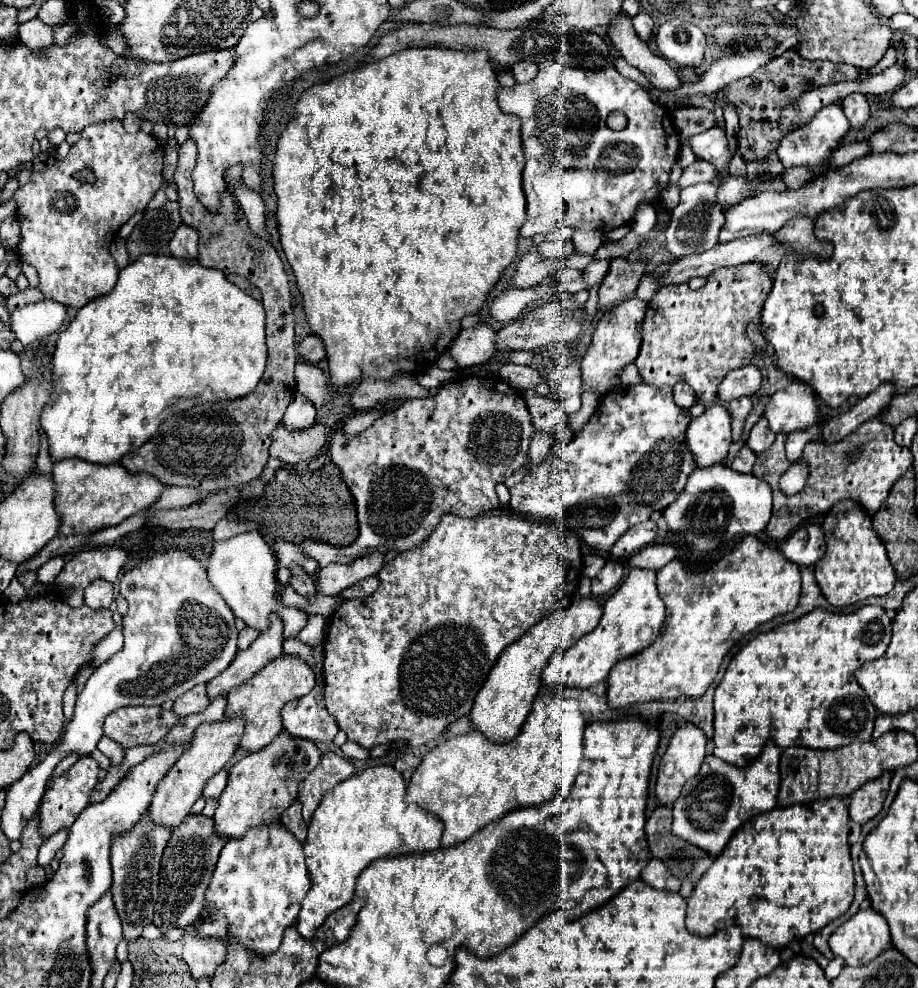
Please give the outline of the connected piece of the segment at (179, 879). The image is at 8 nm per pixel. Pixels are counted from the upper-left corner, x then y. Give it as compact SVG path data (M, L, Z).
M189 814L171 834L167 848L163 852L161 860L161 884L159 884L159 900L155 904L155 920L153 924L159 926L159 930L171 930L171 928L183 928L199 918L199 912L203 912L203 900L205 890L209 886L209 880L213 876L213 868L219 860L219 852L223 850L227 838L219 836L213 826L213 818L207 818L203 814Z

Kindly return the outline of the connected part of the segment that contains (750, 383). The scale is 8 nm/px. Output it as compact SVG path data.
M743 366L731 370L719 386L719 398L731 402L735 398L753 396L761 388L761 370L757 366Z

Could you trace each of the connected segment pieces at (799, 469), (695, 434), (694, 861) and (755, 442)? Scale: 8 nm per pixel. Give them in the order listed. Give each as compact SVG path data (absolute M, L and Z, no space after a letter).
M795 464L787 470L787 474L781 478L781 490L785 494L797 494L803 490L807 480L807 466L805 464Z
M713 404L699 418L693 418L687 430L687 444L695 454L697 466L725 462L731 446L729 410L721 404Z
M657 806L647 820L645 832L651 854L653 858L663 860L679 880L697 884L713 864L713 856L671 832L671 812L673 806Z
M763 416L757 420L757 424L751 428L749 432L749 438L747 438L747 446L761 454L765 450L771 448L771 444L775 442L775 434L771 432L771 428L767 428L767 420L763 420Z

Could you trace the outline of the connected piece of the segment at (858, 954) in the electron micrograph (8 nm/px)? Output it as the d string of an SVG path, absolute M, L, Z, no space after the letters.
M861 908L845 924L841 924L829 938L835 956L841 956L847 966L867 964L891 944L887 920L875 908Z

